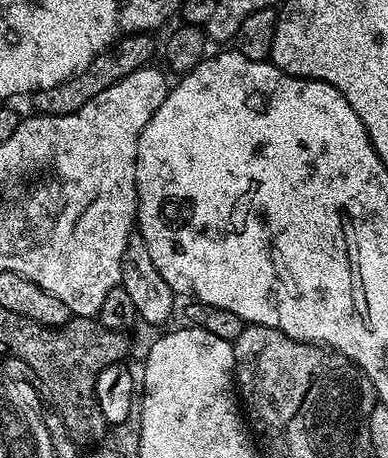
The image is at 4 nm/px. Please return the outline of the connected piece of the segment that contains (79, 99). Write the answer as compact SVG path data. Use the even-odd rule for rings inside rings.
M150 33L129 34L126 38L122 38L120 42L109 47L104 54L99 54L93 60L93 64L89 64L87 70L74 74L69 80L65 80L61 84L53 84L53 88L41 88L34 96L35 110L41 114L52 114L53 116L65 116L77 112L81 108L85 108L85 104L89 104L89 100L93 100L93 96L101 96L101 92L105 92L105 88L109 88L113 84L117 84L117 80L125 80L125 76L129 76L129 72L137 72L145 65L152 61L151 58L156 57L157 42L155 42Z

